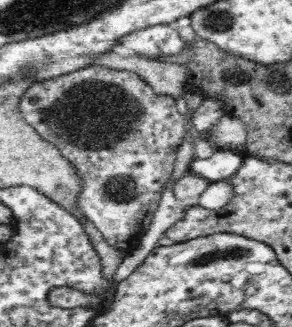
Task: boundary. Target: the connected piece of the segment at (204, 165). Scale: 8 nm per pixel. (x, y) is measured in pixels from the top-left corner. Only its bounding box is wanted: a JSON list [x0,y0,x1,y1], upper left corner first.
[190,150,246,182]

